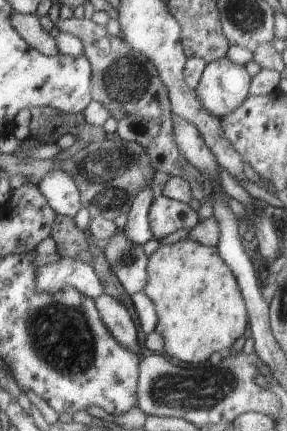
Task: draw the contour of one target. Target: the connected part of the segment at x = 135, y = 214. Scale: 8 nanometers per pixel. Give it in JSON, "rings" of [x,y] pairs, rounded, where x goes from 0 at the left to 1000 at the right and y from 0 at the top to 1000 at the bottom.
{"rings":[[[530,420],[516,422],[516,427],[481,445],[481,455],[467,459],[467,471],[446,494],[446,515],[439,515],[429,534],[432,548],[439,548],[460,566],[488,566],[488,571],[498,571],[509,561],[533,555],[519,520],[523,478],[530,478],[530,469],[537,469],[526,436]]]}

